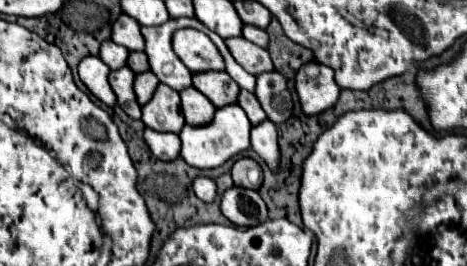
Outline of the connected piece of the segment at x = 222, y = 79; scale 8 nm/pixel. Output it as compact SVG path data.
M205 71L193 75L193 87L199 89L217 109L225 105L237 105L237 93L241 91L239 85L221 71Z

